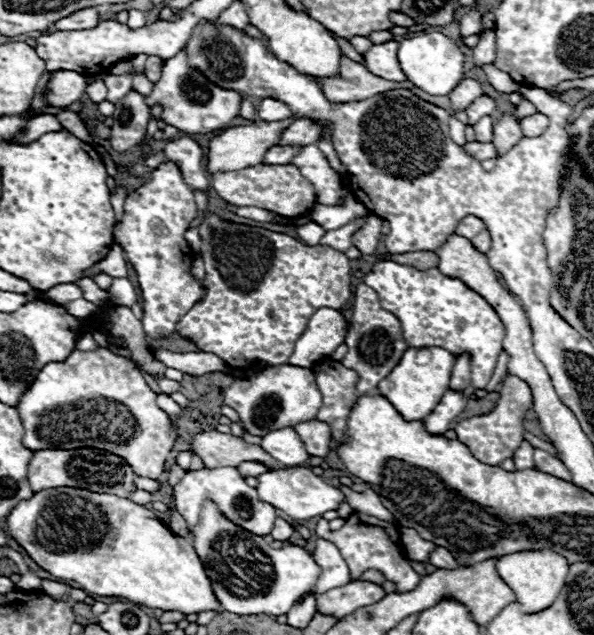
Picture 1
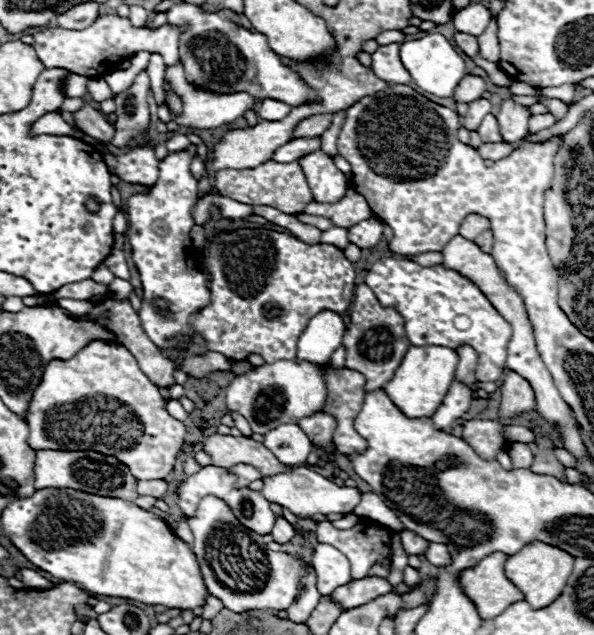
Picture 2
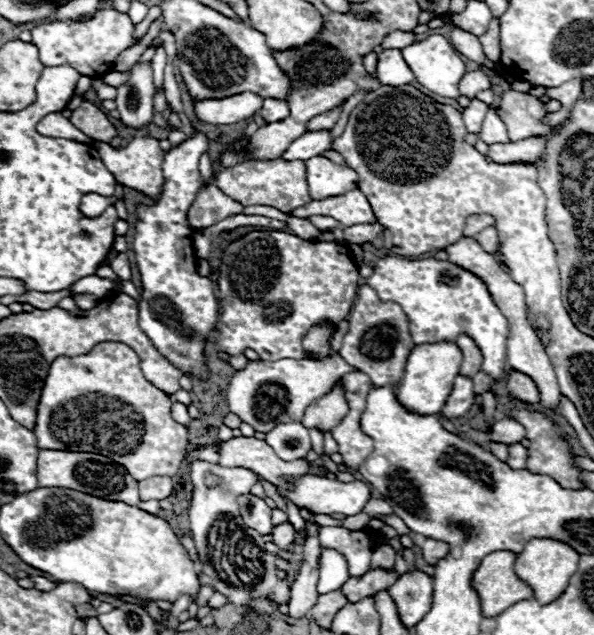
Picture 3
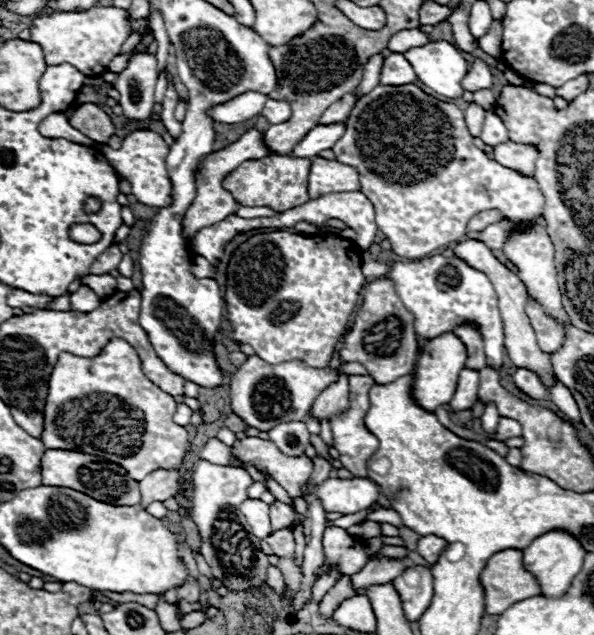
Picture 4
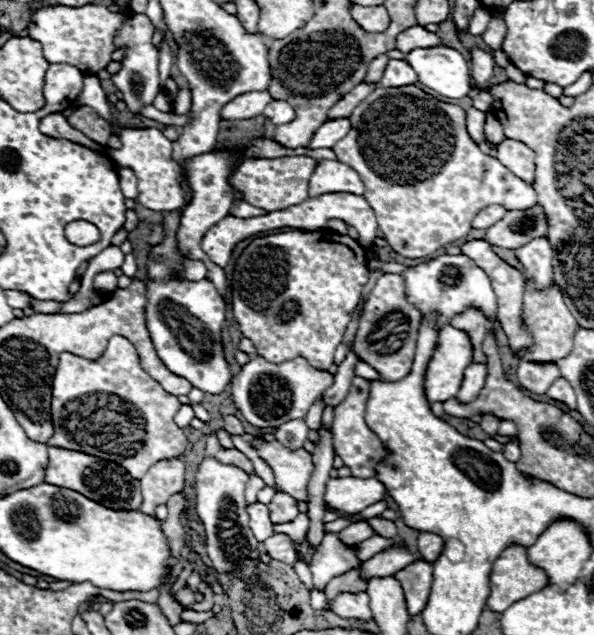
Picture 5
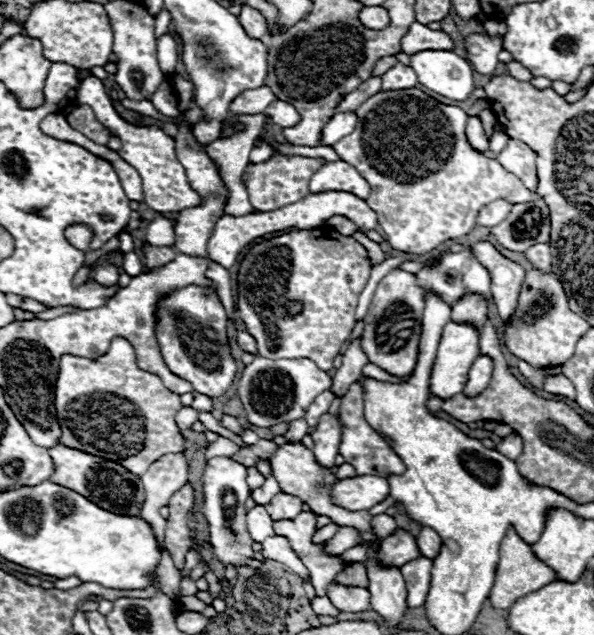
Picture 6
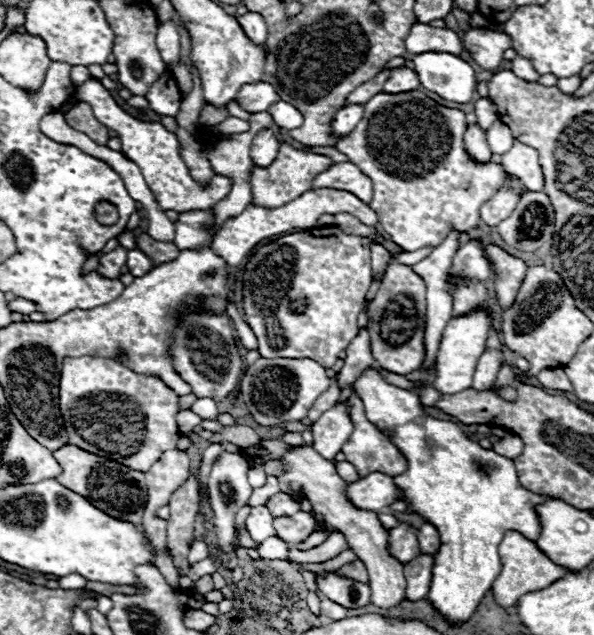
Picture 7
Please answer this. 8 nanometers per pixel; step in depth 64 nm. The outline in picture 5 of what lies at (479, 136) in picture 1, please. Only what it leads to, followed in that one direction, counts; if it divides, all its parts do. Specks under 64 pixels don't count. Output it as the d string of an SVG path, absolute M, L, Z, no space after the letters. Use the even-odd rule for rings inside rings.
M486 112L484 140L486 140L486 142L490 142L490 144L500 144L502 140L506 140L506 136L504 136L504 128L502 128L500 120L498 120L492 112Z

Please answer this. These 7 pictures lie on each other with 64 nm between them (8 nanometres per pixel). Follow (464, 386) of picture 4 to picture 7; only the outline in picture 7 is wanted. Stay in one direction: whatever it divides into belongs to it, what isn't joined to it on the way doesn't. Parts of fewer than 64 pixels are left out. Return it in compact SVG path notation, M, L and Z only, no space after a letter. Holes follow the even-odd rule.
M486 350L474 370L474 378L472 378L472 388L474 390L488 390L498 374L500 362L504 360L502 352L494 352L494 350Z

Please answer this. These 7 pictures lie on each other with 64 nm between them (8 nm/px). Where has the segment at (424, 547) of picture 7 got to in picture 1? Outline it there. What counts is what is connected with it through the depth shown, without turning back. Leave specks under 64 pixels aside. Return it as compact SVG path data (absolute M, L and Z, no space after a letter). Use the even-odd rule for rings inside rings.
M440 546L430 554L430 564L434 564L436 568L446 568L446 570L460 568L458 562L456 562L456 558L446 548L440 548Z

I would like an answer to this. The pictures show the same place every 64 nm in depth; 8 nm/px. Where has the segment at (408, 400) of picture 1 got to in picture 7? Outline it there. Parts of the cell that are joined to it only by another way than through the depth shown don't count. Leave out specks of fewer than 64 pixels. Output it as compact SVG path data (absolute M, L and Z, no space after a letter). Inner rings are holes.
M474 312L468 316L452 318L442 334L440 350L436 356L436 378L432 382L432 388L436 388L442 396L446 394L458 394L472 384L472 374L476 368L478 358L484 354L484 344L486 344L486 330L490 326L492 318L488 312Z

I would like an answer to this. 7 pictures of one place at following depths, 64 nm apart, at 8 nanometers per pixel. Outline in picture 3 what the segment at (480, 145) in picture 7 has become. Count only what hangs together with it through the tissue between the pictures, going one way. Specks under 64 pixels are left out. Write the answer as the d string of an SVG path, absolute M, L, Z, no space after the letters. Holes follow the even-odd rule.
M472 100L470 106L462 112L464 122L466 122L466 130L472 132L472 134L478 134L480 126L482 126L482 120L484 120L484 116L486 116L488 110L490 110L488 104L484 104L480 100Z

